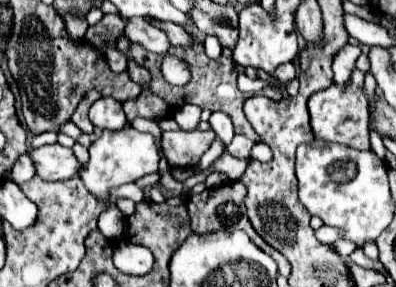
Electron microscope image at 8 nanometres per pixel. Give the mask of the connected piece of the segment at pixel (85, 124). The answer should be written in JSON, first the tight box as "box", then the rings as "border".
{"box":[71,90,101,134],"border":[[[91,90],[91,92],[87,92],[85,94],[85,98],[79,102],[79,106],[77,106],[77,110],[75,110],[75,114],[71,116],[71,120],[85,132],[85,134],[93,134],[93,130],[95,130],[95,126],[91,124],[91,120],[87,118],[87,112],[89,112],[89,108],[91,108],[91,104],[95,102],[95,100],[99,100],[101,98],[101,94],[97,92],[97,90]]]}

